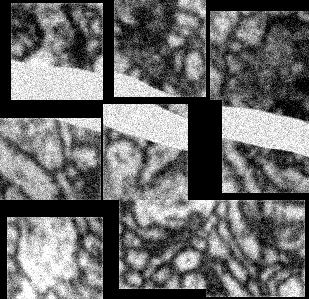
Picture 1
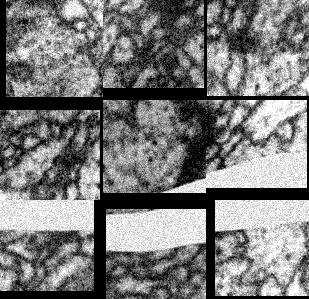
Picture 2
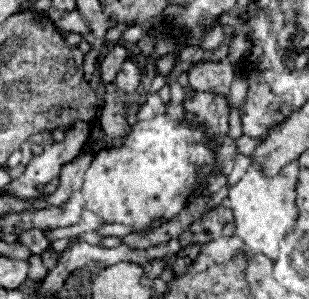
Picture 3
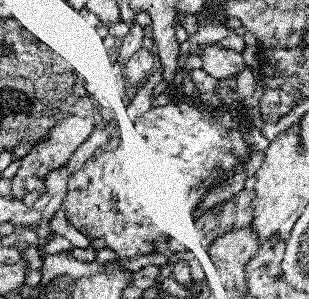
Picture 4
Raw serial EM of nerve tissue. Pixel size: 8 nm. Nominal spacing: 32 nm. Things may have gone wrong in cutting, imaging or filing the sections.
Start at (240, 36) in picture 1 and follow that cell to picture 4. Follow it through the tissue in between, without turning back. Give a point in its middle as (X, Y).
(107, 10)

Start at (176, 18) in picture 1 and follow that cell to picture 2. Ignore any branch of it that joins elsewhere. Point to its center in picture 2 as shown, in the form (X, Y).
(131, 6)

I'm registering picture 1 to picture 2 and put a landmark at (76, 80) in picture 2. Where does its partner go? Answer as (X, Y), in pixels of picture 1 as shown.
(244, 97)

